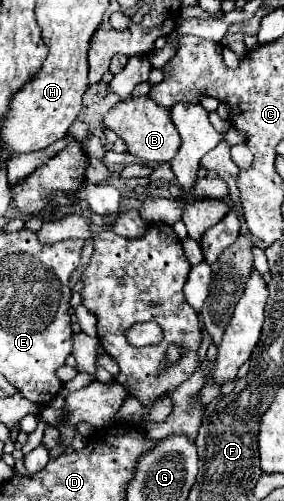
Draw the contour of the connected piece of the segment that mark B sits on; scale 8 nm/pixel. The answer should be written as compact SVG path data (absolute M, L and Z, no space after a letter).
M129 97L119 101L103 115L103 125L115 131L127 145L127 151L143 161L165 163L175 157L179 151L179 133L175 133L175 125L171 121L171 109L157 105L151 97Z

